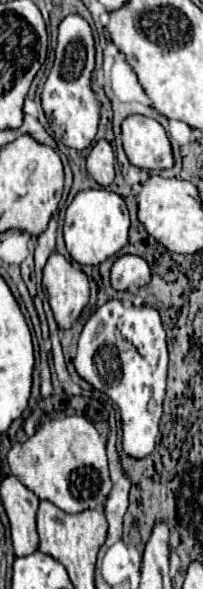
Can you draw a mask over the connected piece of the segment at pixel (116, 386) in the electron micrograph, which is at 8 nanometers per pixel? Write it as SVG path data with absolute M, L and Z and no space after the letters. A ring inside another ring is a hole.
M109 300L99 306L79 336L79 350L75 356L75 368L81 378L85 378L93 388L105 392L121 410L123 418L123 450L129 456L143 458L151 454L155 446L157 426L161 418L161 404L165 396L167 378L167 342L161 316L153 306L125 306L121 300Z

